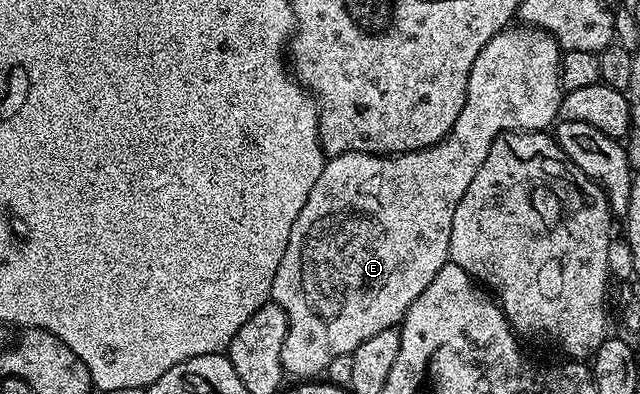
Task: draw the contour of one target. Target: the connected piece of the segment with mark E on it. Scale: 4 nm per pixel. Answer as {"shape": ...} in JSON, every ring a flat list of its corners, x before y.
{"shape":[[529,26,507,27,498,32,484,46,484,50,476,58,472,66,472,74,468,78,468,90,464,110,460,110,460,118,452,126,449,134,439,144,431,148,421,148,415,152,399,152,384,156,373,156,371,152,349,152,327,159,326,165,320,170,320,178,316,178,316,186,312,186,312,194,308,194,308,202,304,202,304,210,296,214,296,222,292,222,292,234,288,234,288,246,284,250,284,258,280,258,280,266,276,266,276,278,272,278,270,300,278,304,286,315,286,337,282,347,282,366,287,373,298,378,314,378,325,373,332,358,348,356,372,334,380,334,380,330,401,325,406,312,424,294,428,282,440,274,442,267,450,258,450,239,452,238,452,214,456,214,456,206,460,206,460,198,464,198,464,190,468,190,472,178,476,178,476,170,484,166,484,158,492,146,492,142,502,132,541,132,549,129,559,119,558,107,564,95,562,83,558,81,558,65,560,49,558,43,549,32,544,32]]}

